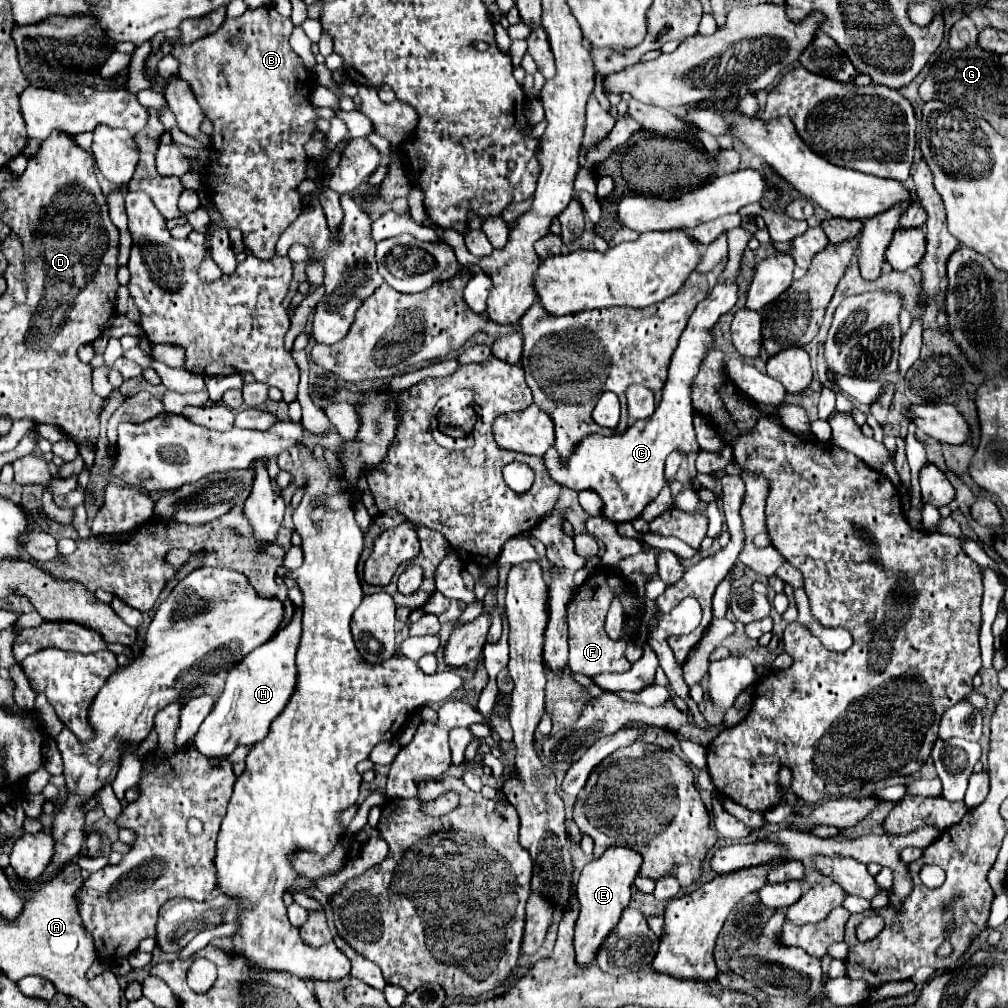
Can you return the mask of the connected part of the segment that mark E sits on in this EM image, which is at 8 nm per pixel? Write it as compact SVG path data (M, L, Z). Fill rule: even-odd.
M626 847L608 849L604 857L590 861L582 869L576 885L576 895L580 901L580 915L576 919L576 935L574 935L578 965L586 967L594 963L604 939L618 925L622 911L630 905L630 885L638 877L638 869L640 869L640 855L632 853L632 849L626 849Z

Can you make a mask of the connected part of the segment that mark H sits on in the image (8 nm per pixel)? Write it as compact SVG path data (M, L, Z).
M294 585L288 591L288 599L294 603L294 617L272 641L260 645L260 649L254 649L244 657L244 661L238 661L226 679L226 689L216 701L216 709L204 719L204 725L200 725L194 745L204 753L206 757L224 757L230 755L238 745L254 745L262 741L268 735L270 723L284 711L286 703L290 701L294 689L296 689L296 651L300 645L302 635L302 593L298 585Z

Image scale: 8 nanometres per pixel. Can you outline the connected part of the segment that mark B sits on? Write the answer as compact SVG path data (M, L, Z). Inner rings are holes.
M260 7L254 11L248 9L242 17L226 17L220 29L210 33L210 37L184 45L184 49L176 49L176 53L172 53L182 61L178 77L190 83L202 109L206 111L206 117L214 123L208 149L218 157L208 165L208 173L202 183L206 185L210 201L222 217L216 225L224 227L226 223L226 227L238 227L246 249L256 253L260 259L274 257L274 247L280 233L302 213L298 185L308 179L308 155L304 151L304 143L312 139L312 133L316 131L314 121L318 119L306 91L312 73L292 51L288 43L290 33L292 21L282 17L274 7Z

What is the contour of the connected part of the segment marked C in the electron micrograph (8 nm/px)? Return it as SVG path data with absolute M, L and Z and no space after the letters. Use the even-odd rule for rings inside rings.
M722 281L718 283L712 293L698 303L694 309L688 329L680 337L680 345L672 355L668 381L662 391L662 401L654 415L646 421L638 421L636 425L628 427L626 433L616 437L586 437L578 447L576 453L568 459L568 465L560 465L560 457L556 455L556 449L552 447L544 455L544 467L548 469L548 475L566 487L572 487L576 491L580 489L594 489L602 499L602 517L612 523L624 523L634 521L640 517L644 507L656 499L656 495L666 487L664 477L664 461L666 457L680 449L690 453L698 451L696 445L696 433L692 429L692 401L690 401L690 385L698 373L700 361L710 349L710 343L714 339L712 327L716 325L718 317L728 313L738 299L738 281Z

